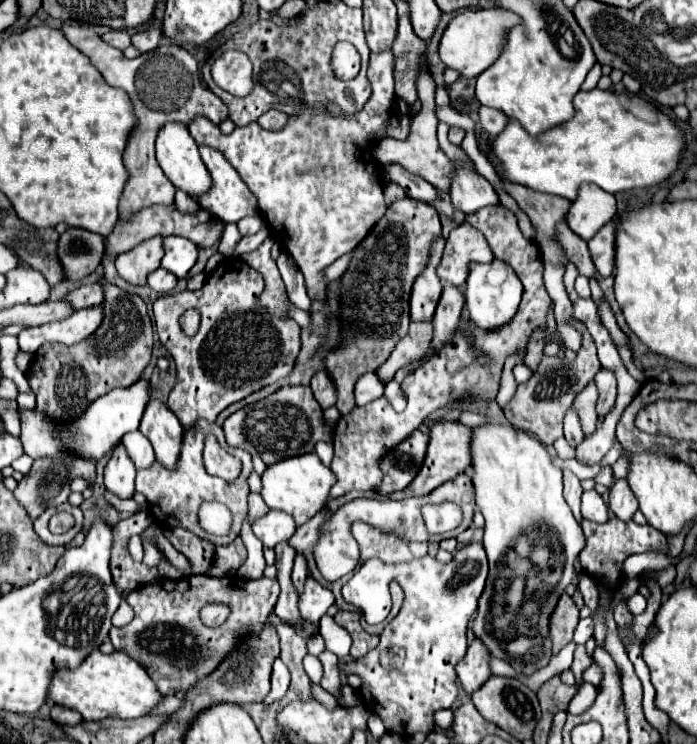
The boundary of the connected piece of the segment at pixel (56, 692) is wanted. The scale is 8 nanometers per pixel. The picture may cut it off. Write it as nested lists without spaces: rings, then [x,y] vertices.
[[[92,650],[92,654],[88,654],[78,668],[56,670],[50,680],[48,698],[54,704],[78,710],[84,720],[102,720],[102,718],[124,720],[124,718],[146,716],[154,708],[154,704],[162,700],[146,670],[136,660],[118,650],[114,650],[112,654]]]

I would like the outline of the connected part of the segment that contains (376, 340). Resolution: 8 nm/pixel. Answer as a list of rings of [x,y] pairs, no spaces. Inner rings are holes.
[[[404,196],[388,206],[386,214],[374,224],[368,236],[352,250],[350,264],[340,278],[342,344],[324,358],[326,372],[338,392],[336,408],[340,414],[356,406],[356,380],[366,372],[374,372],[390,356],[398,340],[408,334],[412,284],[428,266],[430,248],[438,236],[442,236],[442,228],[436,208]],[[350,334],[354,334],[354,338]]]

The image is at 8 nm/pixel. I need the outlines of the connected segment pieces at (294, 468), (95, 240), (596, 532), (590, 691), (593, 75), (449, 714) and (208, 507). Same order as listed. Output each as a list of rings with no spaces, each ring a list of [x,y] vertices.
[[[312,452],[312,454],[286,458],[268,466],[266,472],[262,474],[262,498],[270,508],[278,508],[290,514],[298,526],[308,522],[324,506],[332,484],[334,484],[334,474],[330,472],[330,468],[322,466],[318,456]]]
[[[68,228],[58,240],[58,256],[68,280],[78,282],[100,266],[104,256],[104,238],[84,228]]]
[[[610,518],[604,524],[582,520],[582,532],[586,536],[586,546],[580,552],[580,562],[586,574],[590,574],[598,584],[604,584],[606,588],[616,590],[620,586],[620,574],[622,574],[622,562],[630,554],[648,552],[648,550],[666,550],[666,536],[662,532],[656,532],[652,526],[640,526],[636,522],[622,522],[618,518]]]
[[[584,682],[584,684],[580,686],[578,694],[572,698],[572,702],[570,702],[570,706],[568,706],[568,712],[570,712],[570,714],[576,714],[576,716],[584,714],[584,712],[594,704],[596,696],[598,696],[598,690],[596,690],[592,684]]]
[[[596,64],[596,66],[588,72],[588,76],[586,76],[584,84],[582,84],[582,90],[592,90],[592,88],[596,88],[596,84],[598,84],[600,76],[602,76],[602,66],[600,66],[600,64]]]
[[[438,710],[436,712],[436,726],[452,728],[452,724],[454,724],[454,712],[452,710]]]
[[[206,502],[200,508],[200,526],[210,534],[226,534],[230,530],[230,510],[218,502]]]

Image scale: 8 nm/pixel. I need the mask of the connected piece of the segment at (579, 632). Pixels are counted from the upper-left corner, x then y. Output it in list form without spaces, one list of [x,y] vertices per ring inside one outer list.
[[[588,616],[588,618],[582,618],[582,620],[578,622],[578,626],[576,626],[574,642],[576,642],[576,644],[586,644],[586,640],[592,638],[592,628],[594,628],[592,618],[590,618],[590,616]]]

